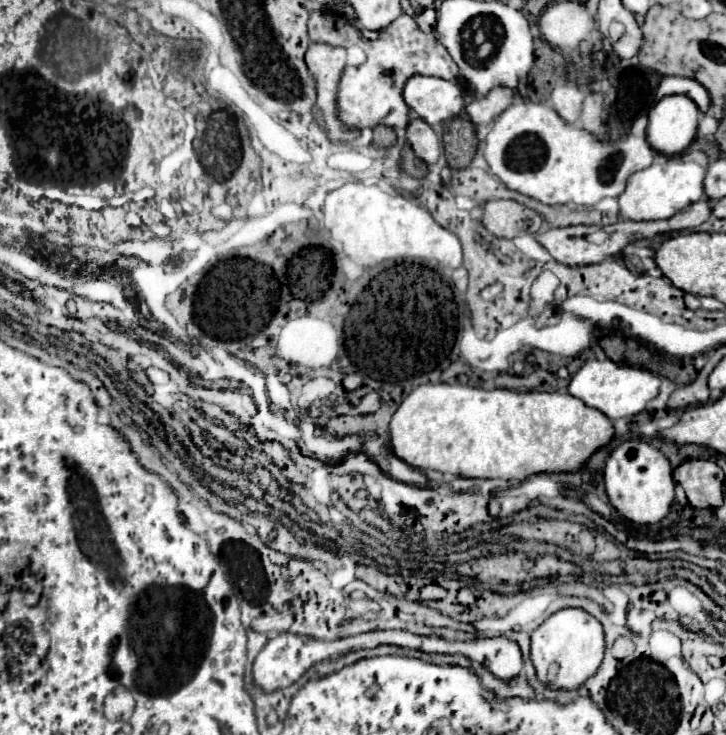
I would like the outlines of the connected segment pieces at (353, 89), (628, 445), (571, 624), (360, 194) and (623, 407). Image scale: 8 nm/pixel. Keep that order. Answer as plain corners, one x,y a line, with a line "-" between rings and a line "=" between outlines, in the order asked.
401,14
383,30
379,40
361,40
359,44
367,52
367,62
359,68
345,68
339,86
339,118
349,128
375,128
377,124
407,128
411,108
403,98
405,82
415,74
447,80
455,80
459,74
459,66
453,62
447,48
439,44
437,32
421,32
409,14
=
627,440
615,446
605,460
603,478
611,504
631,522
659,522
673,504
673,468
663,452
645,440
=
583,608
557,610
537,630
531,632
531,660
537,670
537,678
549,688
579,688
583,680
597,672
603,660
603,650
603,626
=
345,184
325,198
323,222
335,240
345,248
345,254
361,266
377,266
391,258
427,258
437,260
449,268
463,264
463,250
459,238
439,226
433,216
413,204
403,194
387,194
377,186
=
589,358
579,368
579,372
571,378
569,394
583,400
587,406
601,410
609,420
619,420
619,418
643,412
647,402
651,402
659,394
661,382
663,382
661,374
655,374
643,366
619,364
609,358
605,360

